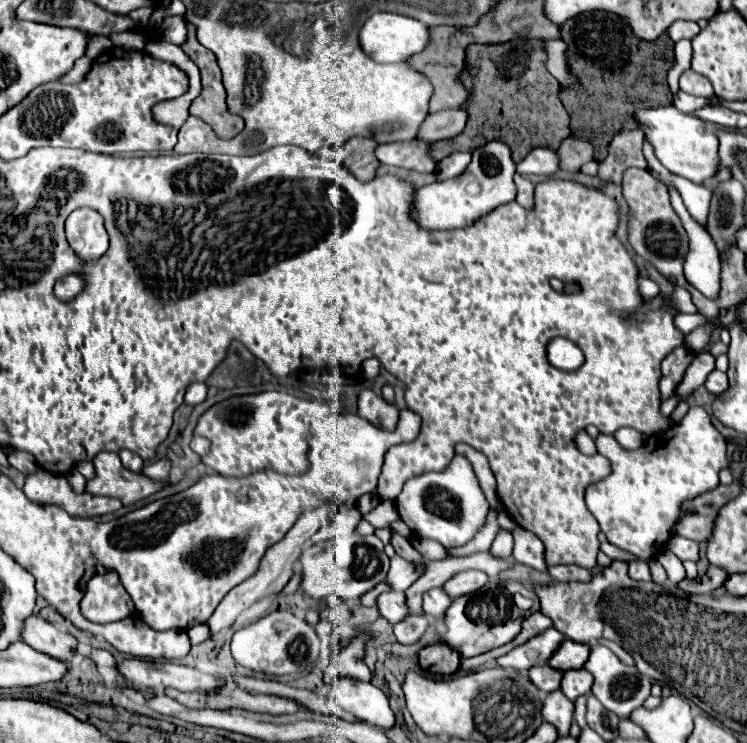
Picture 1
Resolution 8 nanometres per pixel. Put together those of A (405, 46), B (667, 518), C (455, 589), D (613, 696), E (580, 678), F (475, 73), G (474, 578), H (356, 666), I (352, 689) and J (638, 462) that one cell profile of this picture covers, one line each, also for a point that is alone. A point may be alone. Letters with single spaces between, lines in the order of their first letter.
A
B J
C G
D
E
F
H
I

